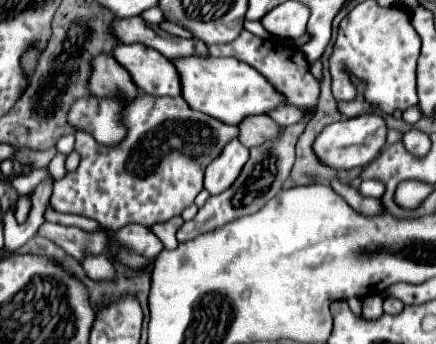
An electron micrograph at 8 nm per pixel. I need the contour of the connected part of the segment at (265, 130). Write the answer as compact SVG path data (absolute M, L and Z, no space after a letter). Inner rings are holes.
M250 116L250 120L242 120L242 124L238 124L238 130L238 140L246 148L274 140L278 136L278 124L270 116Z

